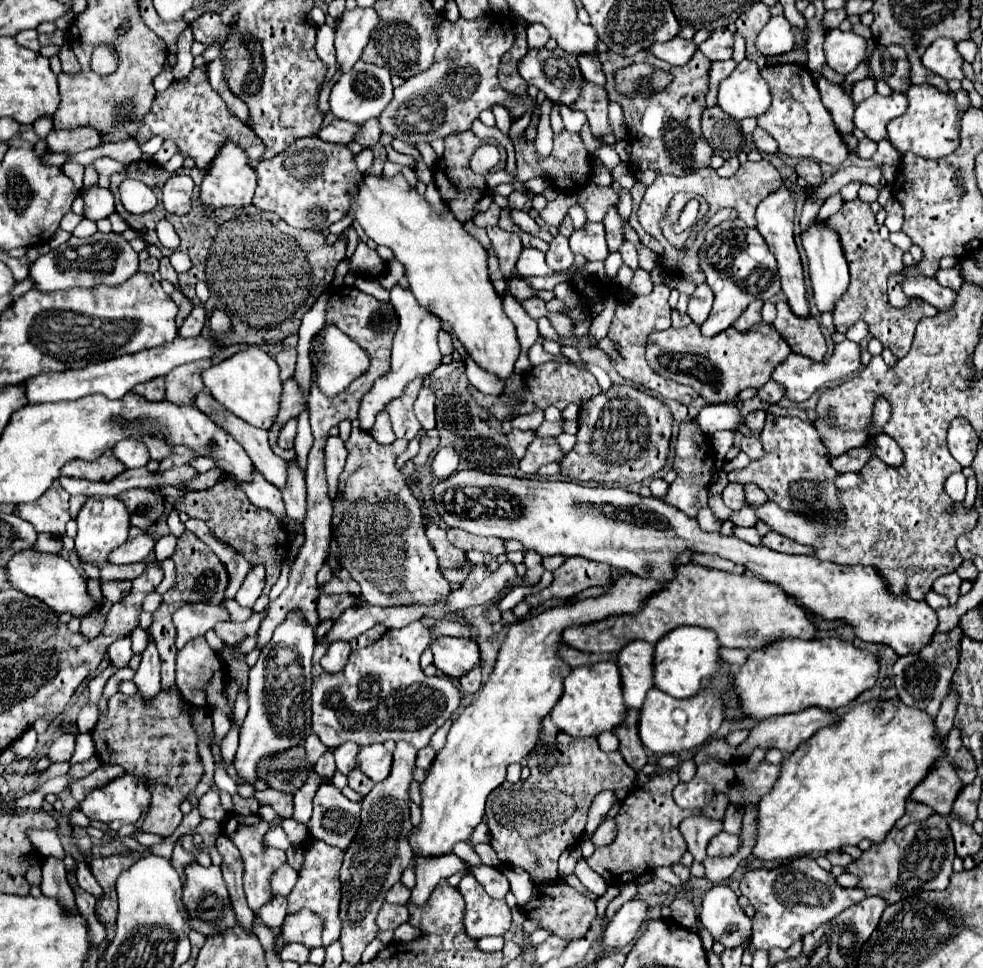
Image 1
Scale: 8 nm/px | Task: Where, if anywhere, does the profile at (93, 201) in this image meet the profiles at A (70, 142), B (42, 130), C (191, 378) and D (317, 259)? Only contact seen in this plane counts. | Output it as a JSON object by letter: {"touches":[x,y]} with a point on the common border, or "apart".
{"A":"apart","B":"apart","C":"apart","D":{"touches":[113,199]}}

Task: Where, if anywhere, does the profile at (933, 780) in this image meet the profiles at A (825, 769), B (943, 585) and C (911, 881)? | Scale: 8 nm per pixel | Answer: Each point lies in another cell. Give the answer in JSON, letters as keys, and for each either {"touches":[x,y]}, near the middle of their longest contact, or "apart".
{"A":{"touches":[924,776]},"B":"apart","C":{"touches":[940,814]}}

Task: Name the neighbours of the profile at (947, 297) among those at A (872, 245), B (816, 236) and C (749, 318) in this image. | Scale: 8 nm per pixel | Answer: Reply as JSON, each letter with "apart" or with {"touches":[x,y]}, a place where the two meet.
{"A":{"touches":[927,302]},"B":"apart","C":"apart"}

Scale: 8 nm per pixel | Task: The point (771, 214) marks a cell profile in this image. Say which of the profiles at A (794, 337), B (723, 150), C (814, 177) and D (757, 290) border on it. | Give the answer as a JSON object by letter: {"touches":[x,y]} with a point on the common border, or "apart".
{"A":{"touches":[794,312]},"B":"apart","C":"apart","D":{"touches":[774,257]}}

